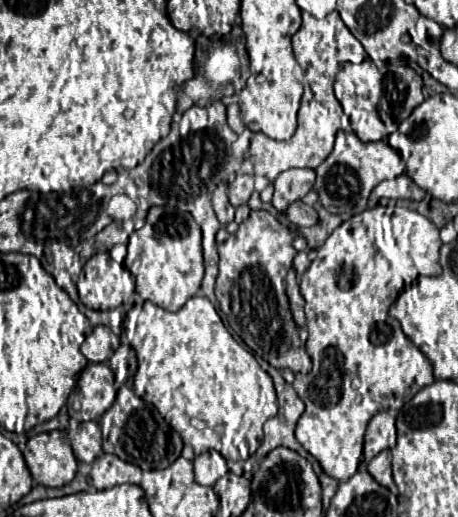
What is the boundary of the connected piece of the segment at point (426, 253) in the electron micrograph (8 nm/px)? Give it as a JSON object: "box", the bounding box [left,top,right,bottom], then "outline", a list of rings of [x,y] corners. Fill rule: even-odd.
{"box":[297,205,441,481],"outline":[[[377,205],[372,209],[368,209],[360,214],[353,216],[351,219],[343,222],[333,233],[328,237],[327,241],[317,249],[317,257],[311,261],[305,275],[301,277],[301,283],[299,283],[299,289],[301,289],[301,295],[305,299],[305,315],[307,315],[307,331],[309,331],[309,337],[307,337],[307,353],[313,361],[313,371],[307,375],[309,379],[309,387],[307,387],[307,393],[303,395],[303,403],[305,403],[305,413],[301,415],[299,423],[297,423],[297,441],[319,461],[319,465],[323,467],[323,471],[337,479],[337,481],[347,481],[359,467],[359,461],[361,461],[361,455],[363,455],[363,435],[365,435],[365,429],[367,429],[367,423],[369,419],[383,411],[383,409],[401,409],[401,405],[405,405],[405,401],[411,401],[413,399],[413,393],[417,393],[417,389],[423,389],[425,385],[431,385],[435,379],[433,379],[433,369],[427,361],[427,357],[403,335],[401,331],[401,325],[397,319],[393,319],[389,315],[389,307],[391,303],[397,299],[397,295],[403,289],[404,284],[412,284],[418,277],[424,275],[439,275],[441,273],[441,265],[439,265],[439,249],[441,249],[441,239],[439,239],[439,229],[427,219],[427,217],[418,214],[417,211],[405,208],[394,207],[393,213],[390,215],[390,208],[382,205]],[[349,279],[343,283],[343,289],[339,287],[339,281]]]}

